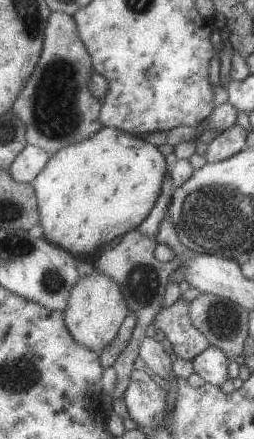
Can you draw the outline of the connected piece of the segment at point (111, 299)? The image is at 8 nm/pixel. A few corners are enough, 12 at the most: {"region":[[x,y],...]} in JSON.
{"region":[[95,269],[70,289],[65,323],[100,354],[118,336],[128,305]]}

